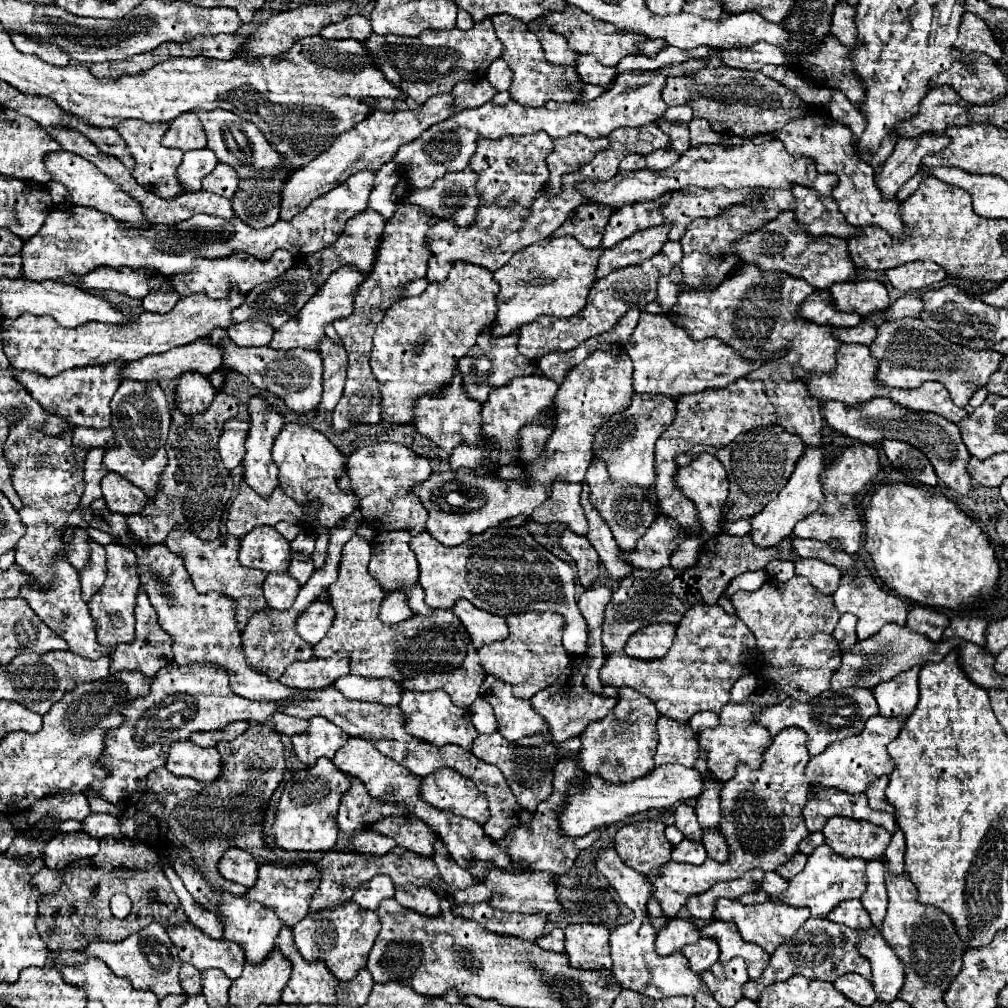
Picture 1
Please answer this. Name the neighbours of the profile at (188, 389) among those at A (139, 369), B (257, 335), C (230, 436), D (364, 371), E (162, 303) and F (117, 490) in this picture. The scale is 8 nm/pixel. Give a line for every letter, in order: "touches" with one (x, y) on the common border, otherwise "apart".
A: touches (194, 371)
B: apart
C: apart
D: apart
E: apart
F: apart

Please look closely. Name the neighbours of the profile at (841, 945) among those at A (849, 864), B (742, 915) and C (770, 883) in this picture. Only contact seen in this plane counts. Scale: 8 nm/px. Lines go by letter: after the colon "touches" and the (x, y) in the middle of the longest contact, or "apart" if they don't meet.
A: touches (819, 917)
B: touches (791, 934)
C: apart

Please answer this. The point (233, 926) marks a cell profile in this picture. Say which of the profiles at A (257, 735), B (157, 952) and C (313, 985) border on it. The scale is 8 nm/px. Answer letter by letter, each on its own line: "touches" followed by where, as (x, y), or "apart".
A: touches (221, 897)
B: apart
C: touches (277, 936)

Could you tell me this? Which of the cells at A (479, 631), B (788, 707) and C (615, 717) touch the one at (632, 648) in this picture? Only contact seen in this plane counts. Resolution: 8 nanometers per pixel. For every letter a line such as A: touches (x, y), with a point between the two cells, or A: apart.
A: apart
B: apart
C: apart

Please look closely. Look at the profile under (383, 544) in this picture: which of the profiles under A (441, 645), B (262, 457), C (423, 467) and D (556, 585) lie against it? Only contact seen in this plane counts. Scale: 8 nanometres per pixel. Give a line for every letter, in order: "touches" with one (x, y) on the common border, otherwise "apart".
A: touches (370, 571)
B: apart
C: touches (396, 529)
D: touches (415, 557)

